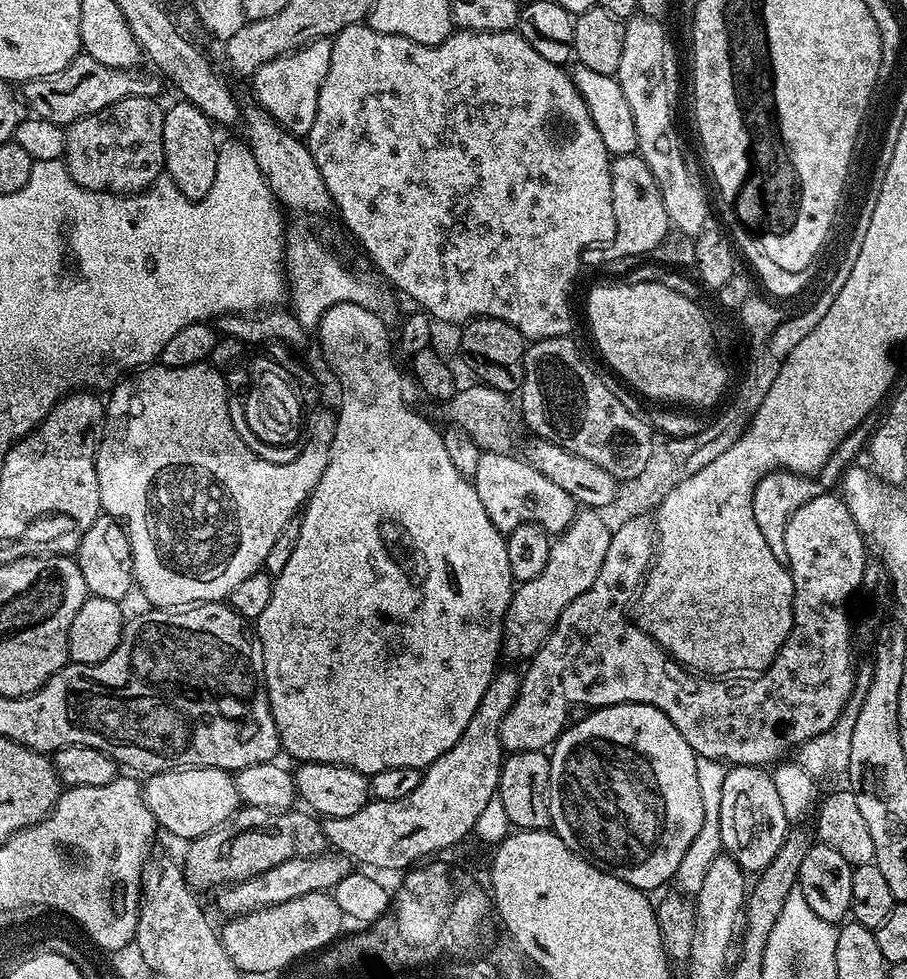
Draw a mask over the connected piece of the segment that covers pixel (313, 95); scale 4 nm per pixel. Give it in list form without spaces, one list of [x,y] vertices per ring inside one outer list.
[[[325,38],[311,40],[285,56],[266,62],[250,80],[256,91],[255,103],[265,108],[288,132],[301,138],[307,137],[314,126],[314,114],[318,114],[318,94],[322,90],[326,70],[330,70],[331,53],[332,40]]]

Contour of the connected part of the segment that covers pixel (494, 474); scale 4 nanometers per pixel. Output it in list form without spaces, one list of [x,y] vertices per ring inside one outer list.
[[[494,451],[481,452],[478,467],[472,477],[478,498],[496,529],[505,534],[518,526],[536,523],[549,534],[559,534],[568,528],[578,511],[576,501],[566,490],[539,474],[528,462],[517,455],[498,454]]]

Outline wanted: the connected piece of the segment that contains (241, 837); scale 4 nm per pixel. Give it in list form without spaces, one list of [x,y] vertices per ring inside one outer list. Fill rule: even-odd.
[[[244,806],[228,819],[224,827],[191,841],[187,845],[188,853],[182,859],[182,871],[189,887],[216,890],[262,874],[278,866],[278,862],[320,855],[326,848],[321,821],[311,811],[296,811],[271,812],[265,808]]]

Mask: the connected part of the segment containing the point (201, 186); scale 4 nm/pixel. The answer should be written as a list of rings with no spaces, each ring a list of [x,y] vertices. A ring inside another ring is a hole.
[[[187,102],[167,105],[164,108],[164,125],[162,126],[162,146],[164,147],[164,172],[178,186],[182,194],[191,200],[204,200],[214,186],[214,174],[218,170],[217,129],[211,120],[198,110],[198,106]]]

